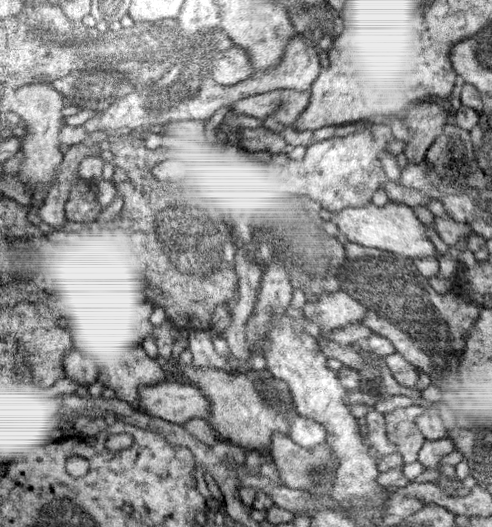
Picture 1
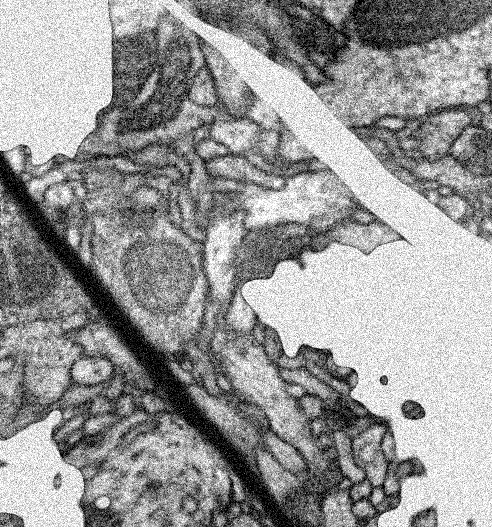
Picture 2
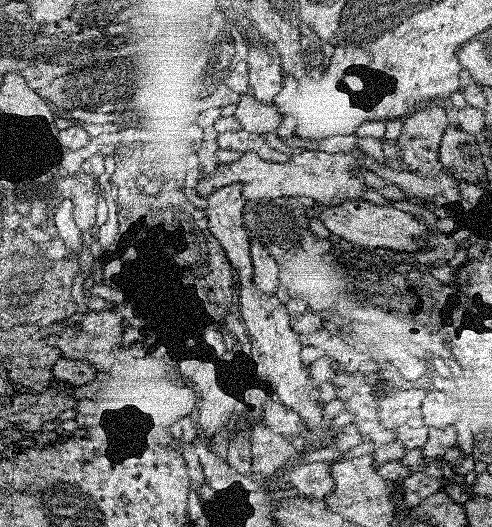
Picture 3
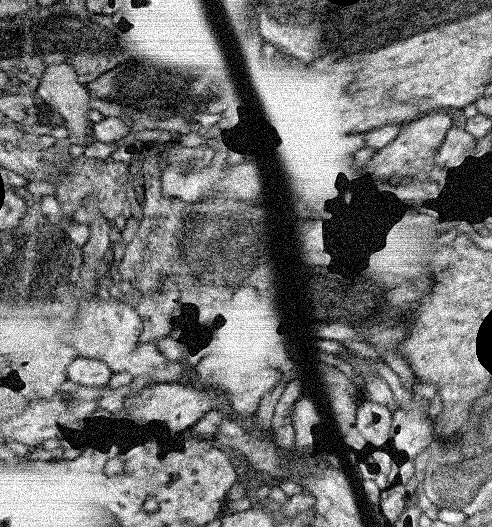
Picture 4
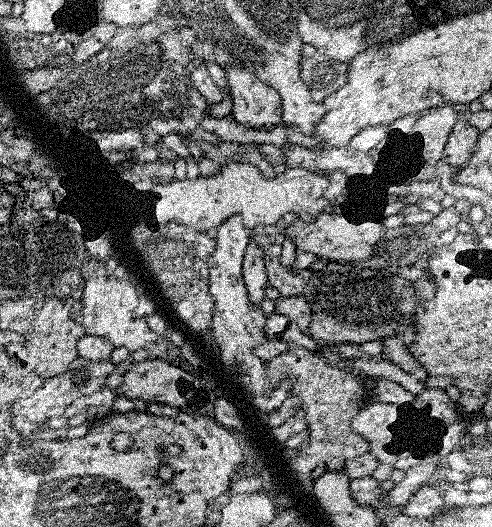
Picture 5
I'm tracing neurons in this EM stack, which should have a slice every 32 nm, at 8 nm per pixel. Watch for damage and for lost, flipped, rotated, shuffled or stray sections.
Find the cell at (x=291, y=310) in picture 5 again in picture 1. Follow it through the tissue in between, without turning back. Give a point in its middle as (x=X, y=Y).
(x=335, y=310)

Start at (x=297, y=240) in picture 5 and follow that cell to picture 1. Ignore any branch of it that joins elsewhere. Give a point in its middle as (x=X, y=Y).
(x=399, y=230)

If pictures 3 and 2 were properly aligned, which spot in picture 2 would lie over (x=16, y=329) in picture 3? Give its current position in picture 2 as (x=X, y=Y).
(x=38, y=324)

